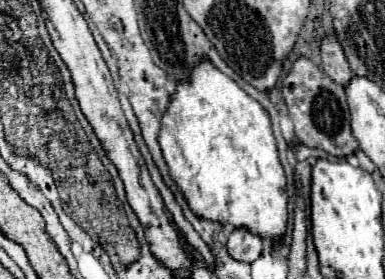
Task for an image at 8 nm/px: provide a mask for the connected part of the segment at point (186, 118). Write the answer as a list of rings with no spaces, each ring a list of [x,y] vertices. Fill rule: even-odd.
[[[201,58],[189,78],[177,84],[175,94],[163,114],[159,144],[169,166],[171,178],[183,192],[189,208],[201,218],[213,218],[221,224],[245,226],[253,234],[261,234],[267,240],[279,240],[287,226],[287,192],[285,172],[277,156],[277,142],[271,130],[271,118],[267,110],[253,100],[233,78],[217,70],[211,60]]]

